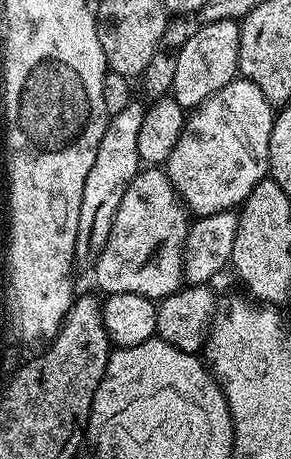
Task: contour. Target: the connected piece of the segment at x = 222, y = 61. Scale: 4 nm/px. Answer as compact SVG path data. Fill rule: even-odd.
M238 20L200 24L185 47L181 47L177 55L177 75L173 75L173 96L180 110L194 109L209 99L209 95L236 80L239 73L239 26Z

